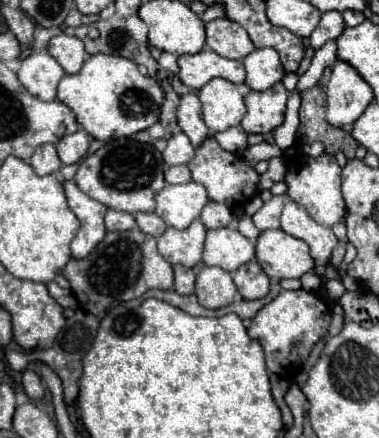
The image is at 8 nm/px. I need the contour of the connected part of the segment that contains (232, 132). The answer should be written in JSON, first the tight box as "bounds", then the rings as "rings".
{"bounds":[213,125,249,155],"rings":[[[235,125],[235,127],[229,127],[227,131],[221,131],[221,133],[215,133],[213,135],[217,139],[217,143],[225,149],[225,151],[231,151],[233,155],[243,155],[243,151],[249,147],[247,145],[247,133]]]}

